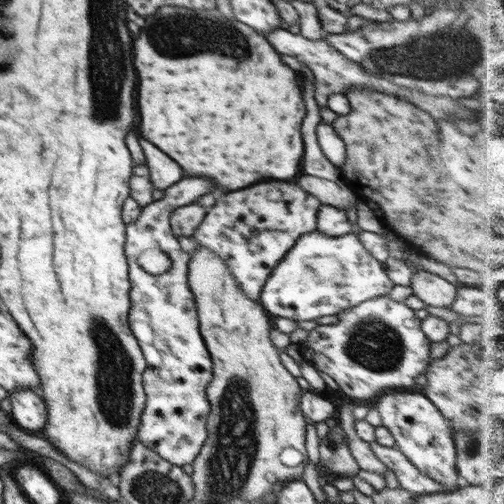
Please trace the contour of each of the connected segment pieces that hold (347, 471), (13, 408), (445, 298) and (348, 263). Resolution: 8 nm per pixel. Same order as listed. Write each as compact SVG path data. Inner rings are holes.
M334 426L321 440L319 456L320 468L317 466L317 469L321 485L328 482L328 477L354 477L360 470L350 453L345 431L340 426Z
M14 390L8 393L12 422L22 430L40 435L46 425L46 403L34 390Z
M414 270L410 288L412 288L414 296L418 296L422 302L430 306L448 308L450 308L457 293L457 287L454 286L454 283L440 278L436 273L422 270Z
M314 231L302 234L294 248L272 269L262 287L259 303L271 317L302 322L338 315L346 308L387 295L394 285L385 265L364 248L358 235L327 236Z

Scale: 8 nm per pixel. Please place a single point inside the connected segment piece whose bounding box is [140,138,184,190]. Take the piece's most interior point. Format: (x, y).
(163, 172)

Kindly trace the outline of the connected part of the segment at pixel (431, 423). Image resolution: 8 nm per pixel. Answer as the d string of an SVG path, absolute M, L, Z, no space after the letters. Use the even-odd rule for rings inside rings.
M400 390L380 397L375 408L381 416L381 426L391 432L396 448L417 470L442 484L442 492L455 492L462 487L463 482L456 471L454 430L435 403L419 391Z

